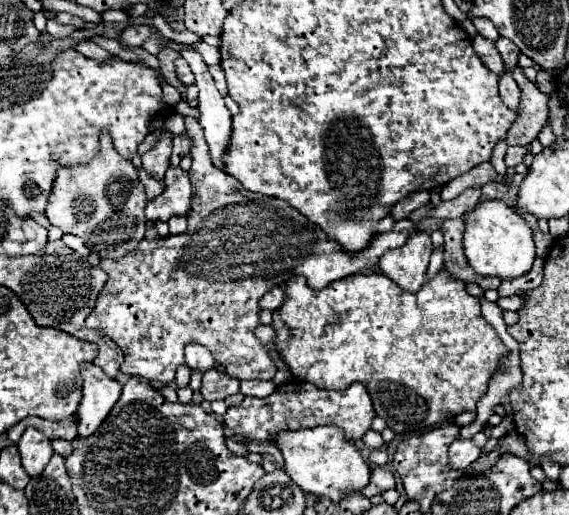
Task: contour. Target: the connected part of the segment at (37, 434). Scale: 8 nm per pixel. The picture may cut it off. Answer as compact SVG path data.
M26 428L20 442L18 442L18 450L22 456L22 466L28 470L30 476L38 476L46 462L50 460L50 454L54 452L50 446L50 440L36 428Z

